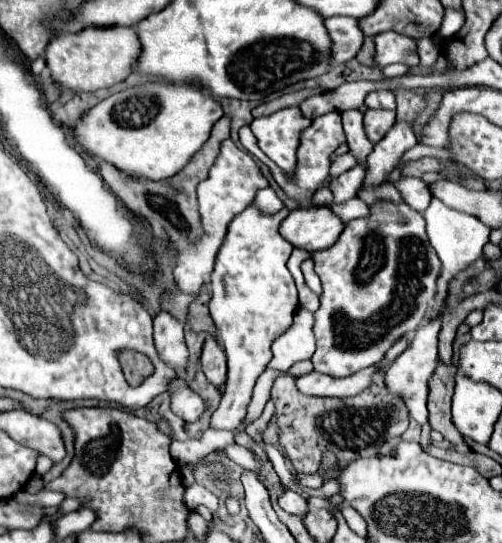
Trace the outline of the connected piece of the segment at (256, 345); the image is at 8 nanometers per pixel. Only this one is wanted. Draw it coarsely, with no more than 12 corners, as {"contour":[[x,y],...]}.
{"contour":[[289,209],[233,217],[209,309],[229,373],[211,427],[247,415],[299,307],[277,231]]}

